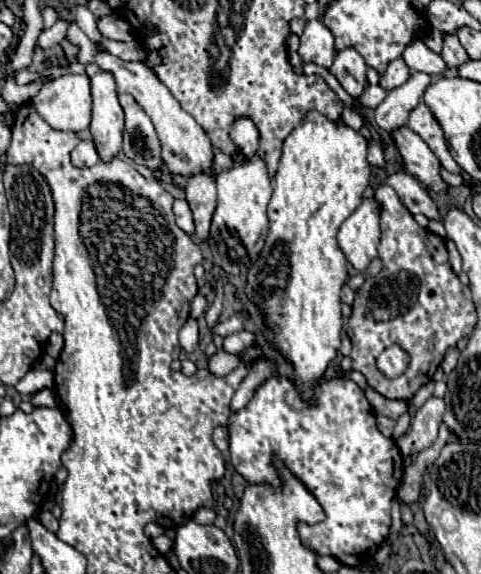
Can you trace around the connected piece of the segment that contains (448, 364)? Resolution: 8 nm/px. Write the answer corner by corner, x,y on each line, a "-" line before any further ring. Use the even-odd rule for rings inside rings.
450,348
450,350
446,352
446,356
444,356
444,360
442,360
442,370
444,370
444,374
450,374
450,372
454,370
454,366
456,366
456,362
458,362
458,356
460,356
460,350
458,350
458,348

